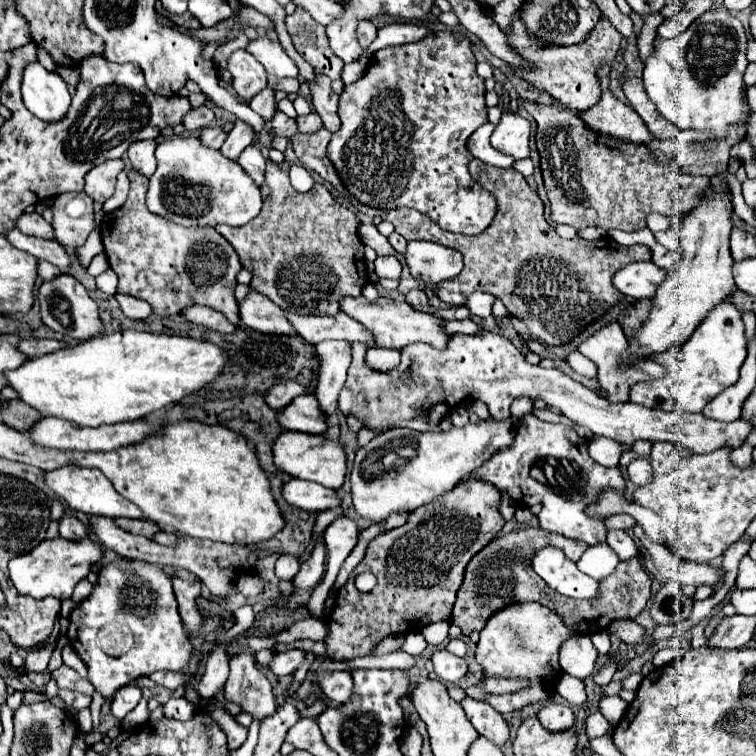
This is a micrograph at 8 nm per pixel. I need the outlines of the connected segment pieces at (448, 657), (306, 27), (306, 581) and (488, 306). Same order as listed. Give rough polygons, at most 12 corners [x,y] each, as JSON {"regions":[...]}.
{"regions":[[[436,650],[430,660],[442,682],[458,682],[468,670],[464,658]],[[302,8],[286,18],[298,54],[340,80],[344,62],[328,48],[324,26]],[[320,542],[292,580],[294,588],[314,588],[322,580],[326,546]],[[474,292],[464,306],[478,318],[492,316],[494,296]]]}

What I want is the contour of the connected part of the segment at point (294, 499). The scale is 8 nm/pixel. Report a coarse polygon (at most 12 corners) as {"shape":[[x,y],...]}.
{"shape":[[292,478],[284,498],[306,512],[338,508],[332,488]]}

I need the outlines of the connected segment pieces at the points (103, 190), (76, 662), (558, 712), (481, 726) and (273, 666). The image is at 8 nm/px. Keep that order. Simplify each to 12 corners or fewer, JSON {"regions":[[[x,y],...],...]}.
{"regions":[[[120,158],[98,164],[86,174],[84,192],[94,202],[112,196]],[[66,645],[62,651],[63,663],[83,678],[88,678],[87,666]],[[544,704],[542,726],[562,732],[574,726],[574,714],[564,704]],[[466,696],[468,720],[496,746],[510,740],[506,720],[488,702]],[[302,650],[278,652],[268,662],[276,676],[288,676],[304,660]]]}

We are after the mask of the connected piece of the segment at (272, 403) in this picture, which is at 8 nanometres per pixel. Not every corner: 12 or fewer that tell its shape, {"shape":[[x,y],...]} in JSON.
{"shape":[[282,380],[266,394],[274,410],[284,410],[296,396],[306,394],[298,382]]}

